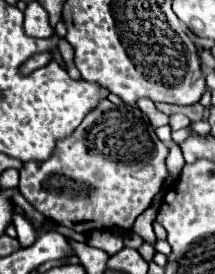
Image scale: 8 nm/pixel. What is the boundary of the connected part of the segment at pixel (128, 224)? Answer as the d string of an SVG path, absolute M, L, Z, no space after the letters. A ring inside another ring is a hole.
M103 100L95 110L91 110L91 114L87 114L87 118L75 128L71 136L57 142L55 154L51 154L51 158L43 162L23 162L17 188L25 200L47 220L75 232L89 234L93 230L113 228L131 232L135 218L151 206L155 194L161 190L167 178L167 152L167 146L155 136L155 128L139 108L115 106L109 100Z

